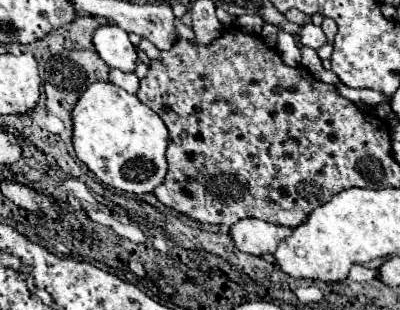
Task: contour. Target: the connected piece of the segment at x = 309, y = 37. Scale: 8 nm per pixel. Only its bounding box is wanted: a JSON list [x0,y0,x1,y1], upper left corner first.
[300,23,328,49]

